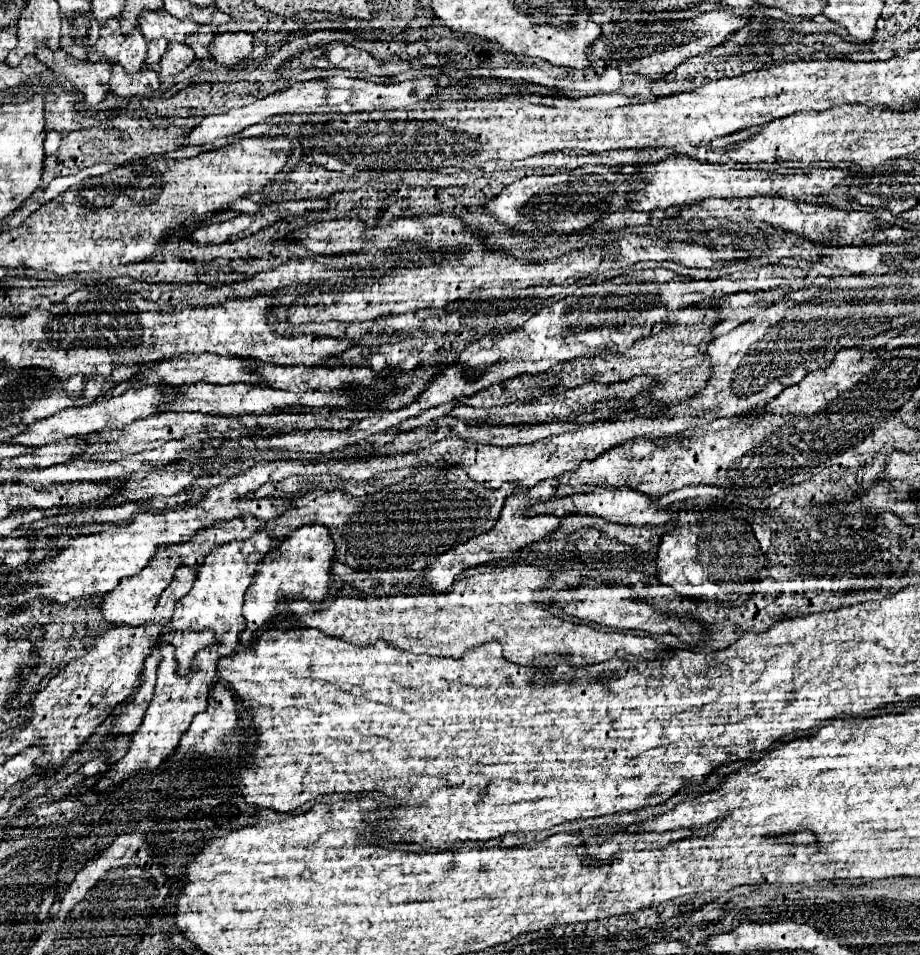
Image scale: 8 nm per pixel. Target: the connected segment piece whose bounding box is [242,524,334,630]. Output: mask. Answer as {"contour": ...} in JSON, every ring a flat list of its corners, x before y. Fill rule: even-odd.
{"contour":[[308,524,294,530,286,540,282,540,276,550,264,556,256,566,256,574,246,596,242,614,248,622,248,630,258,630,278,616,278,610,290,600,302,598,312,602,322,602,328,596,330,568,334,560,334,542,328,530,320,524]]}

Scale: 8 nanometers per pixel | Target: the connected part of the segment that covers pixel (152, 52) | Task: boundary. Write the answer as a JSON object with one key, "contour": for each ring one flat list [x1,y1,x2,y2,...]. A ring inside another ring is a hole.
{"contour":[[152,40,148,42,148,56,146,56,146,64,156,64,160,62,160,58,166,52,166,40]]}

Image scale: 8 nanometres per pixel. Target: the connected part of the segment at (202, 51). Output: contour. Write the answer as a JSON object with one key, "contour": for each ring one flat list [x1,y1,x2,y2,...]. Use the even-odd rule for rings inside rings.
{"contour":[[202,26,196,34,188,36,186,44,194,50,194,54,196,54,198,60,206,60,208,58,208,44,212,42,212,38,214,38,214,34,210,32,210,28]]}

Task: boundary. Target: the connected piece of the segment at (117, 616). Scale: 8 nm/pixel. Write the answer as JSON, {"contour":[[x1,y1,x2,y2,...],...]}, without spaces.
{"contour":[[144,572,144,576,136,574,132,578,124,578,110,594,104,596,100,606,102,606,104,618,108,622,140,626,150,620,150,614,152,614,156,602,158,602,156,600,156,576,152,576,152,572]]}

